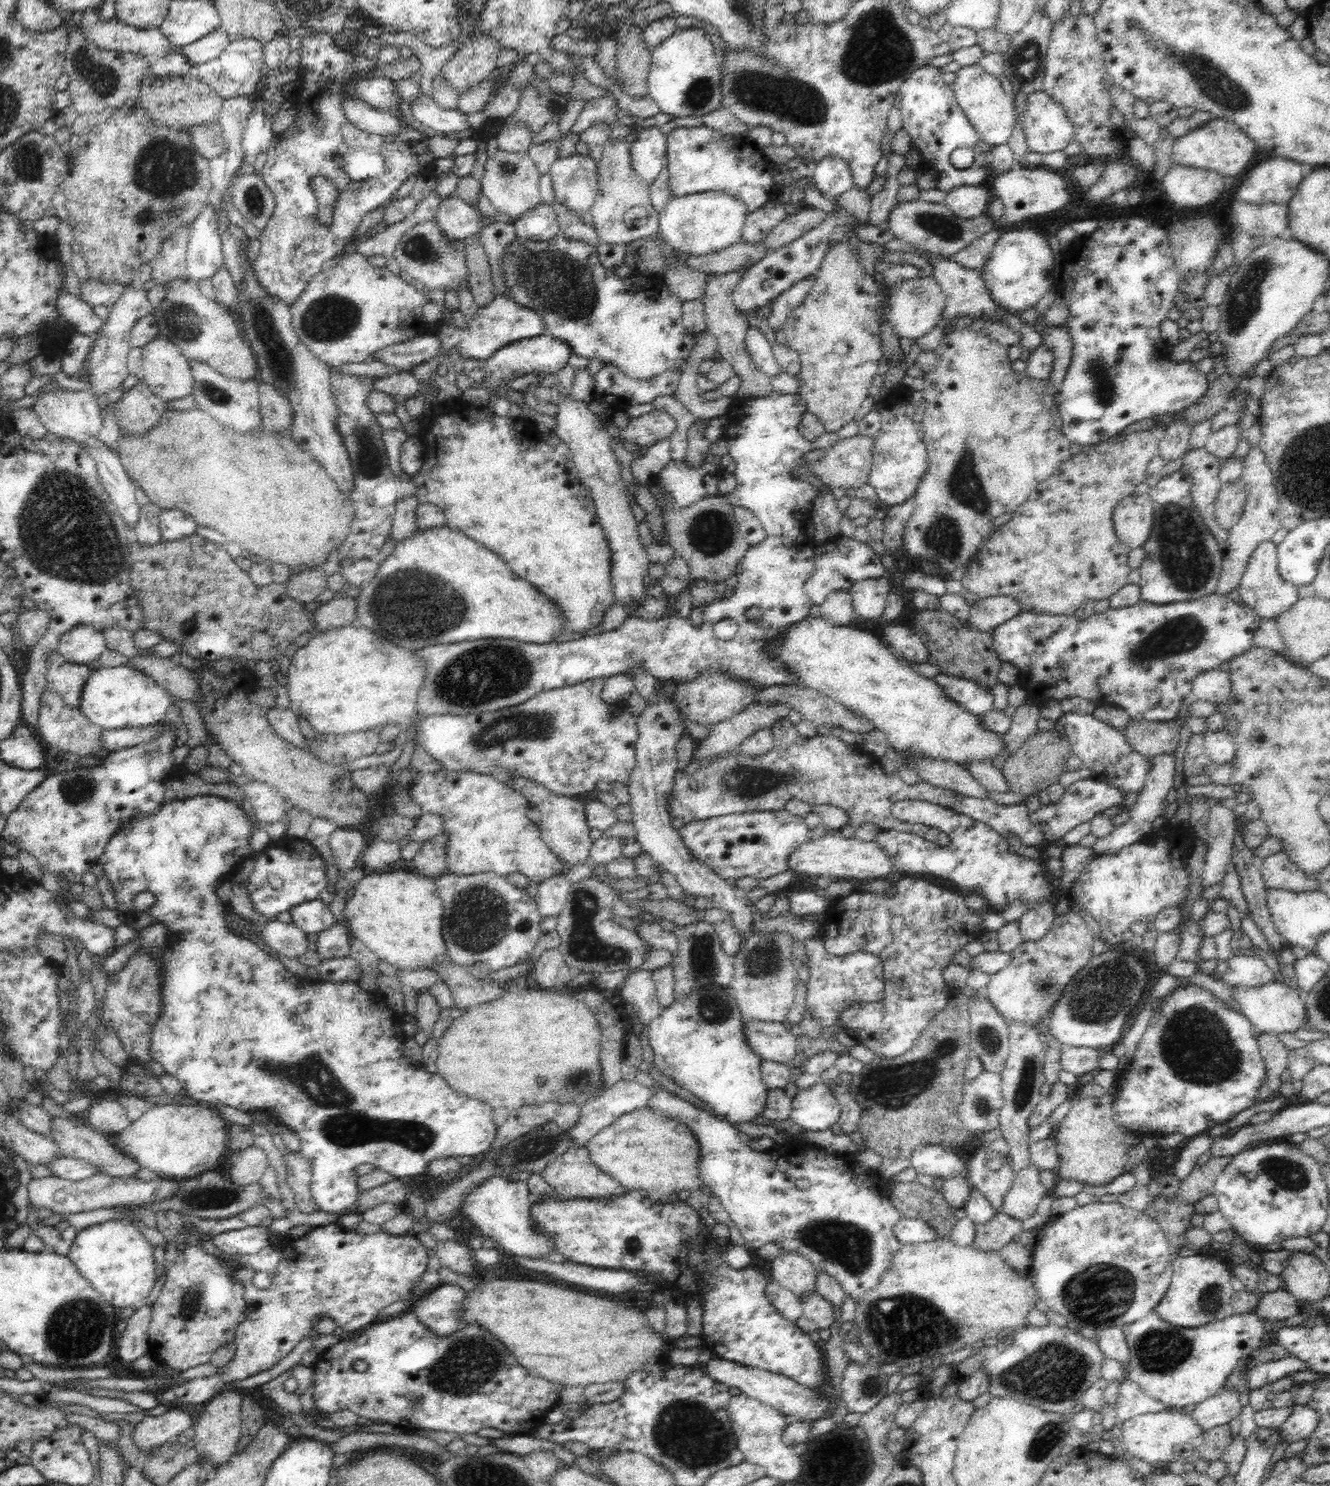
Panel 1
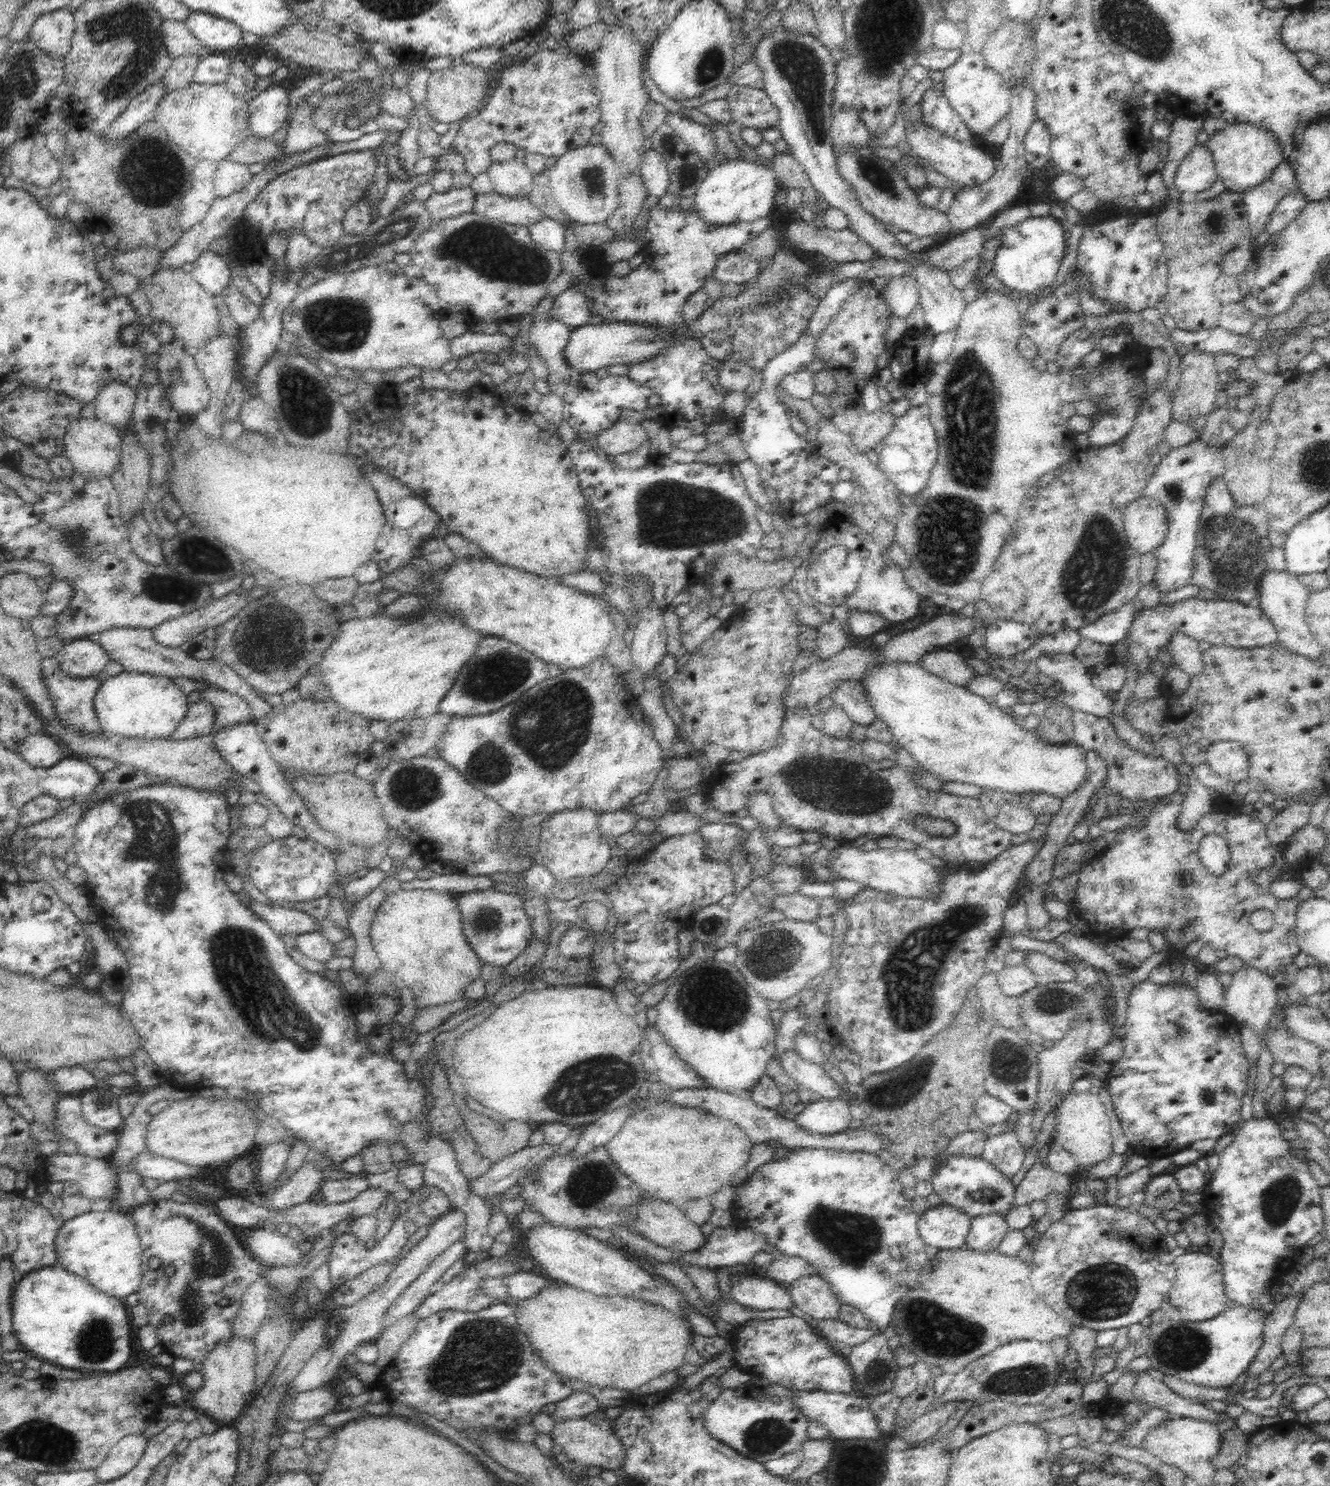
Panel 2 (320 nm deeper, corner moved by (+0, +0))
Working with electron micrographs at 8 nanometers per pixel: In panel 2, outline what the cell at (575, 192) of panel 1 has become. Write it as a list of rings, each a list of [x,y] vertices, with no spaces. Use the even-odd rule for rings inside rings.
[[[597,143],[573,148],[560,158],[553,159],[544,172],[551,196],[562,208],[567,218],[576,224],[600,224],[606,222],[620,200],[619,172],[616,161],[604,145]]]

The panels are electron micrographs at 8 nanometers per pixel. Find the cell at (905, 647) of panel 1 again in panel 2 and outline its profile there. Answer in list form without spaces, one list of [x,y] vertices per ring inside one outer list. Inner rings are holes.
[[[932,650],[922,654],[920,665],[926,671],[956,686],[966,687],[977,672],[966,663],[964,654],[952,650]]]

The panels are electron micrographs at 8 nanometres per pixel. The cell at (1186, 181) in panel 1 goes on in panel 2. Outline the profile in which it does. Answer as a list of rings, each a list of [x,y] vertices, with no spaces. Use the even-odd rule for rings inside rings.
[[[1206,143],[1197,144],[1180,162],[1174,178],[1174,187],[1185,197],[1204,192],[1219,179],[1215,168],[1212,153]]]

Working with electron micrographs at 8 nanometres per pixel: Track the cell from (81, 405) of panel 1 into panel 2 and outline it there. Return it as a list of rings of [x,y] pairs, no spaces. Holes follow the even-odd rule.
[[[80,418],[74,420],[64,434],[64,455],[69,459],[75,470],[81,472],[86,480],[96,480],[100,476],[111,476],[120,464],[122,454],[122,430],[110,426],[103,420]]]

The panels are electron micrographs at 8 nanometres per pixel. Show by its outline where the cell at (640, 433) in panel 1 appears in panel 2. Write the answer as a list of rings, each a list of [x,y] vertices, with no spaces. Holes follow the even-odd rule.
[[[620,420],[598,433],[594,441],[608,455],[617,458],[619,455],[627,456],[637,452],[646,438],[647,431],[642,424]]]

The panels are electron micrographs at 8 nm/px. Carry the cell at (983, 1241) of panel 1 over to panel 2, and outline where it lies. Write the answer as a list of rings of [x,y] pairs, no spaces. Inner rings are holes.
[[[1038,1160],[1015,1189],[1013,1208],[1045,1200],[1049,1193],[1062,1193],[1069,1198],[1077,1192],[1074,1177],[1049,1173],[1047,1164],[1040,1163]]]

